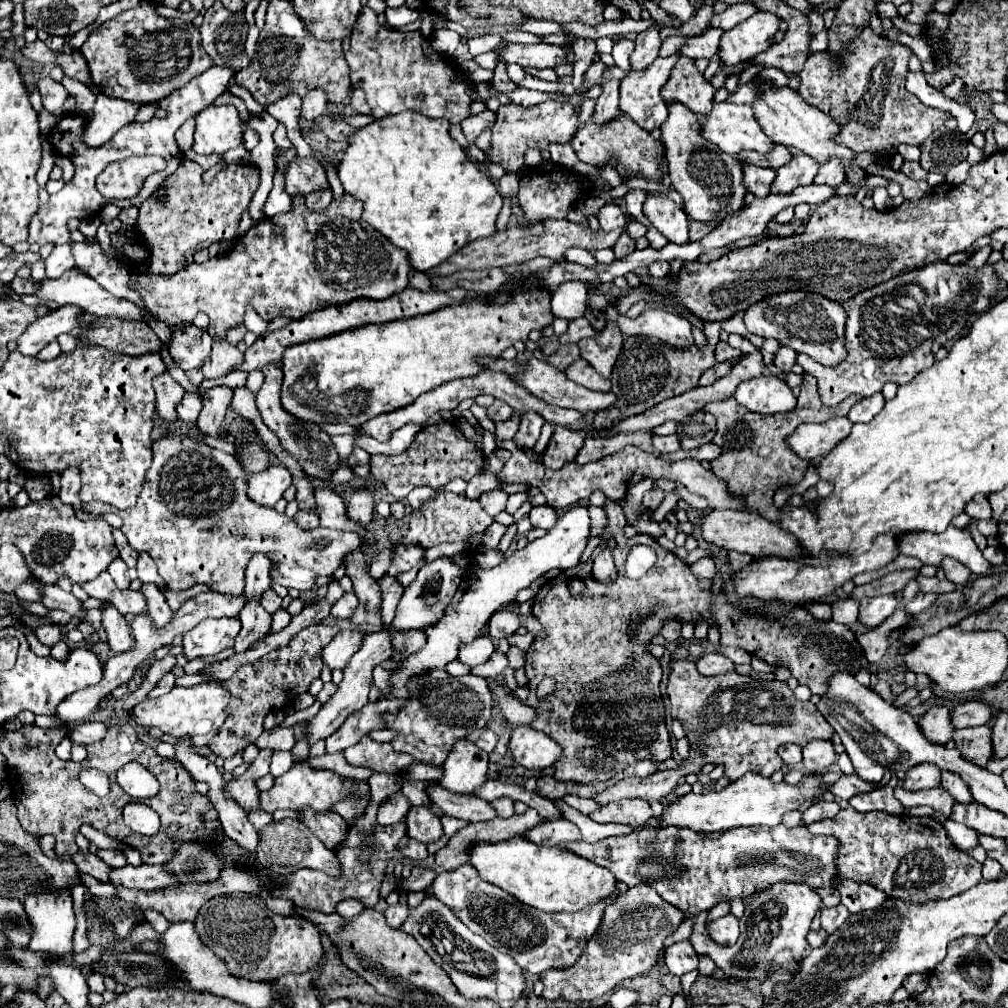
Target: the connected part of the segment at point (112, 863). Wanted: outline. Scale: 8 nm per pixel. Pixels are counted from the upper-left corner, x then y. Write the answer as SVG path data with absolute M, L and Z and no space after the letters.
M97 851L97 855L109 865L109 867L123 867L127 861L125 861L125 855L121 851Z

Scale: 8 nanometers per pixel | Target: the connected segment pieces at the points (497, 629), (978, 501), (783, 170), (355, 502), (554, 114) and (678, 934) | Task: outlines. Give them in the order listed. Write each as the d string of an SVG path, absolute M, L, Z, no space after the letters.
M499 611L499 615L495 615L495 619L491 619L489 623L489 635L493 639L501 639L501 637L511 637L517 629L519 629L519 617L513 611Z
M975 495L975 499L971 499L965 505L965 513L969 517L975 517L975 519L991 519L991 507L987 503L987 497L985 495Z
M791 147L789 151L791 151L791 161L777 169L777 177L771 185L771 193L791 193L799 185L813 183L815 161L803 155L803 151L795 151L795 147Z
M359 487L347 505L347 515L351 519L355 519L357 523L367 525L373 519L373 511L375 511L375 499L373 493L367 487Z
M548 100L524 108L509 102L509 105L501 105L497 111L491 149L485 155L487 155L489 163L497 163L497 165L505 167L505 171L515 173L515 171L523 169L527 149L547 149L551 143L569 143L577 128L578 115L576 115L573 105L569 103Z
M695 916L689 919L685 919L675 932L664 940L663 950L675 942L688 939L689 935L691 935L694 919Z

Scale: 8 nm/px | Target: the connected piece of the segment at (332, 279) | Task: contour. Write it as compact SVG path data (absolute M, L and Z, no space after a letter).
M295 195L291 199L293 203L287 213L261 219L243 237L237 237L231 243L225 257L217 255L201 265L191 263L185 267L185 271L171 275L171 279L163 275L141 275L137 291L145 299L147 309L165 325L193 323L197 313L205 313L209 315L213 327L223 327L229 331L243 325L247 305L251 305L265 321L271 321L279 315L301 319L311 311L347 303L347 299L387 299L387 295L407 289L407 273L411 267L407 267L405 251L395 247L387 237L379 235L379 231L375 231L369 223L363 223L363 205L359 201L355 201L351 195L343 195L341 199L335 199L323 213L315 213L307 209L303 195Z

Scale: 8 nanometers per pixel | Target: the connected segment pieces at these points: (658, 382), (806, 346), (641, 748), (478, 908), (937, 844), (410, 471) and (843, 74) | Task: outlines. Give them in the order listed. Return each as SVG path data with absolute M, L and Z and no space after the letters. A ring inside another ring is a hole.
M705 323L703 333L707 337L707 343L701 349L697 345L675 349L647 335L625 337L619 361L615 361L611 373L611 391L619 397L613 405L615 411L619 411L619 415L623 415L625 419L643 413L649 407L655 407L655 403L677 397L689 389L695 389L699 383L699 375L703 375L705 369L715 365L715 345L719 341L719 331L721 323ZM665 359L667 359L667 375L665 375Z
M787 291L779 295L769 295L767 299L759 301L759 305L749 307L743 313L745 325L751 333L761 337L773 337L781 345L795 349L797 353L805 353L817 363L825 367L837 367L847 357L845 349L845 309L841 303L829 301L823 295Z
M617 533L615 539L615 551L625 551L625 545L639 543L655 549L655 567L637 581L605 585L591 577L589 559L585 565L567 569L541 585L533 599L533 615L541 623L543 633L535 637L525 657L529 681L525 705L537 713L531 727L547 733L563 749L563 755L553 765L557 781L609 781L615 773L641 759L663 763L671 757L659 685L635 685L663 675L659 659L649 655L649 641L659 635L667 619L681 623L703 619L707 625L715 625L721 633L721 645L741 647L773 667L785 665L801 685L807 685L817 695L827 691L827 675L835 671L857 673L857 669L869 667L855 635L845 625L815 619L803 607L793 607L777 619L763 619L731 603L723 591L713 595L713 579L695 577L685 561L663 549L653 537L637 535L627 539ZM569 577L581 577L585 589L571 595L567 589ZM543 677L553 677L557 691L543 703L537 703L535 689Z
M469 863L437 875L431 889L433 895L445 903L473 933L487 939L487 943L505 955L511 955L523 971L537 975L547 969L571 967L571 963L575 963L583 953L583 945L587 945L595 927L599 927L605 907L605 903L595 903L575 913L543 913L521 903L501 887L483 881Z
M847 807L831 819L807 825L807 829L811 835L831 835L839 841L835 867L841 879L869 883L889 897L925 903L927 899L959 895L981 881L981 863L959 851L941 823L931 817L887 815L881 811L859 813Z
M443 421L437 425L429 425L419 435L415 435L415 441L411 447L395 457L387 455L373 455L371 457L371 475L385 485L385 489L397 499L405 501L405 497L421 485L443 489L451 479L461 477L463 481L471 481L471 477L479 475L483 471L483 459L485 455L471 443L457 427L455 421Z
M865 27L859 39L853 41L853 51L841 57L845 67L839 67L835 57L827 51L811 53L799 75L798 93L804 101L843 124L843 135L839 135L839 139L843 139L847 147L853 147L855 153L885 151L887 155L895 155L901 143L919 147L933 131L951 119L951 113L925 107L903 87L909 57L911 49L907 45L877 37L871 27ZM816 91L819 91L819 98L812 94Z

